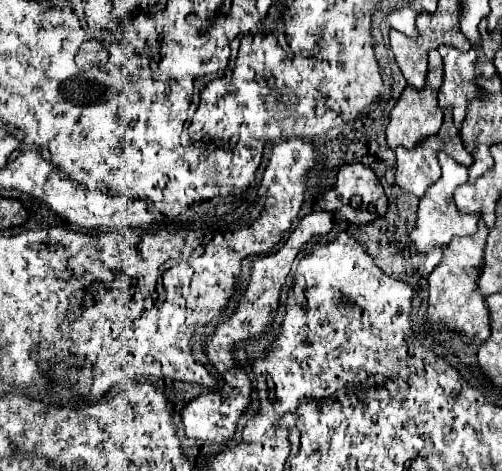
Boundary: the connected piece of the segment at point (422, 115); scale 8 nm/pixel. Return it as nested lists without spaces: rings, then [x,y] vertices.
[[[429,50],[429,74],[427,74],[427,84],[421,90],[415,88],[405,88],[403,96],[399,98],[397,106],[391,112],[391,122],[387,126],[387,142],[391,148],[403,146],[403,148],[413,148],[421,138],[435,134],[441,124],[443,124],[444,113],[437,104],[437,91],[441,88],[441,60],[439,60],[437,50]]]

